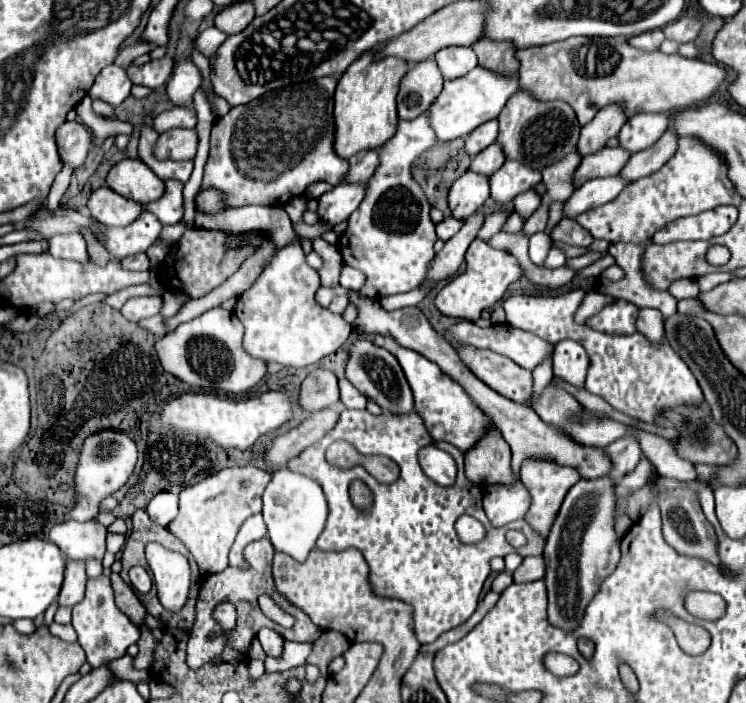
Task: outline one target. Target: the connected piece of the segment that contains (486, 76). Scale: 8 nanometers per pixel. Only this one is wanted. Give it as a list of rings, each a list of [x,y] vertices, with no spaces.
[[[476,66],[466,76],[460,76],[456,80],[444,82],[444,90],[430,106],[430,124],[434,124],[434,132],[440,142],[456,140],[460,136],[468,136],[472,130],[476,130],[480,124],[498,118],[502,108],[506,106],[510,94],[518,92],[518,74],[498,74],[490,68]]]

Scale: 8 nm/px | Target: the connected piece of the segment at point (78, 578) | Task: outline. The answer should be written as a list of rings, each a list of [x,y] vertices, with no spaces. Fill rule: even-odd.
[[[70,562],[66,566],[66,578],[58,596],[58,606],[68,606],[74,608],[78,602],[82,602],[84,592],[86,592],[86,572],[82,562]]]

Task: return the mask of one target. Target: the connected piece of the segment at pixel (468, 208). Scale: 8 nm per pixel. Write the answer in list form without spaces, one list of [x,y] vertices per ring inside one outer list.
[[[468,170],[450,188],[448,204],[452,216],[464,220],[472,212],[476,212],[488,200],[488,196],[490,196],[490,178],[486,174]]]

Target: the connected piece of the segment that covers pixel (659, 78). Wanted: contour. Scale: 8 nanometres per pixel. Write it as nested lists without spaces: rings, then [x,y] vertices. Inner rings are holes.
[[[574,36],[546,46],[530,46],[518,50],[520,88],[530,90],[538,100],[568,102],[578,122],[590,122],[602,106],[622,102],[626,114],[634,112],[678,112],[704,104],[718,92],[728,74],[722,66],[680,54],[642,54],[628,42],[616,38],[584,38]]]

